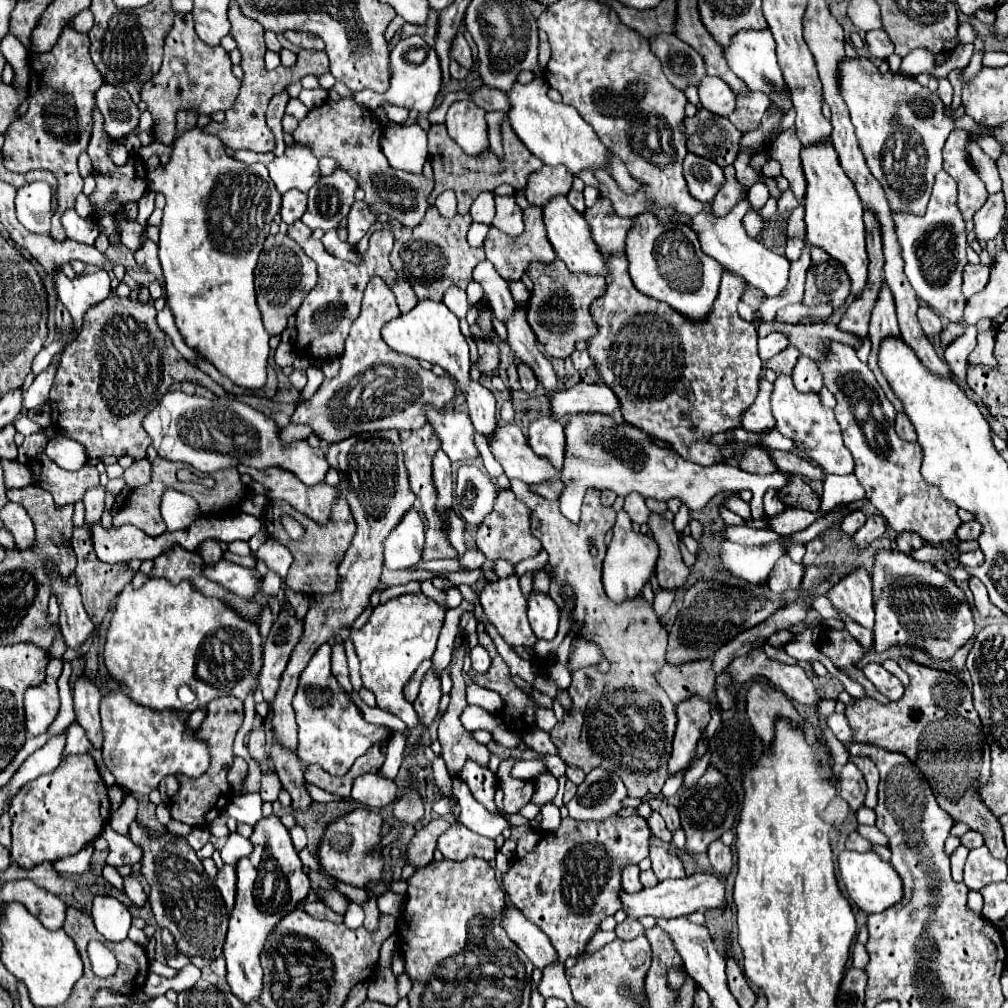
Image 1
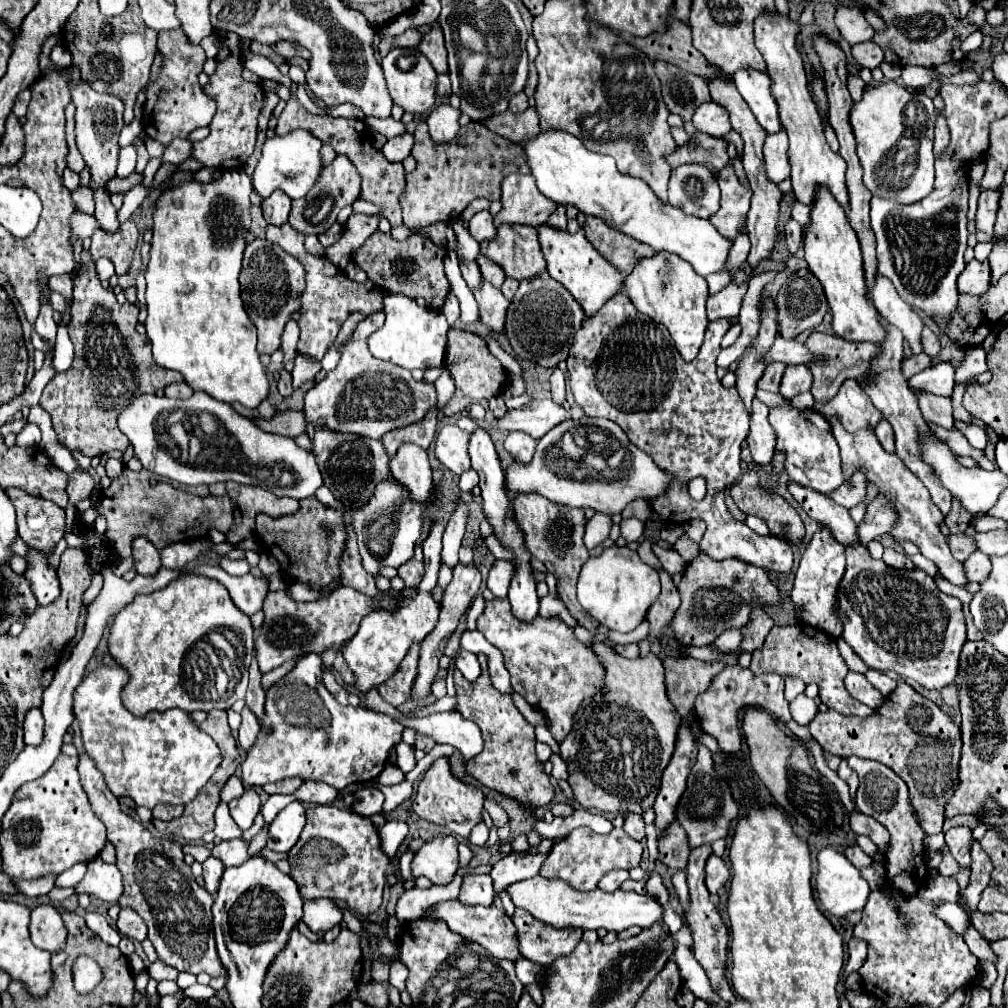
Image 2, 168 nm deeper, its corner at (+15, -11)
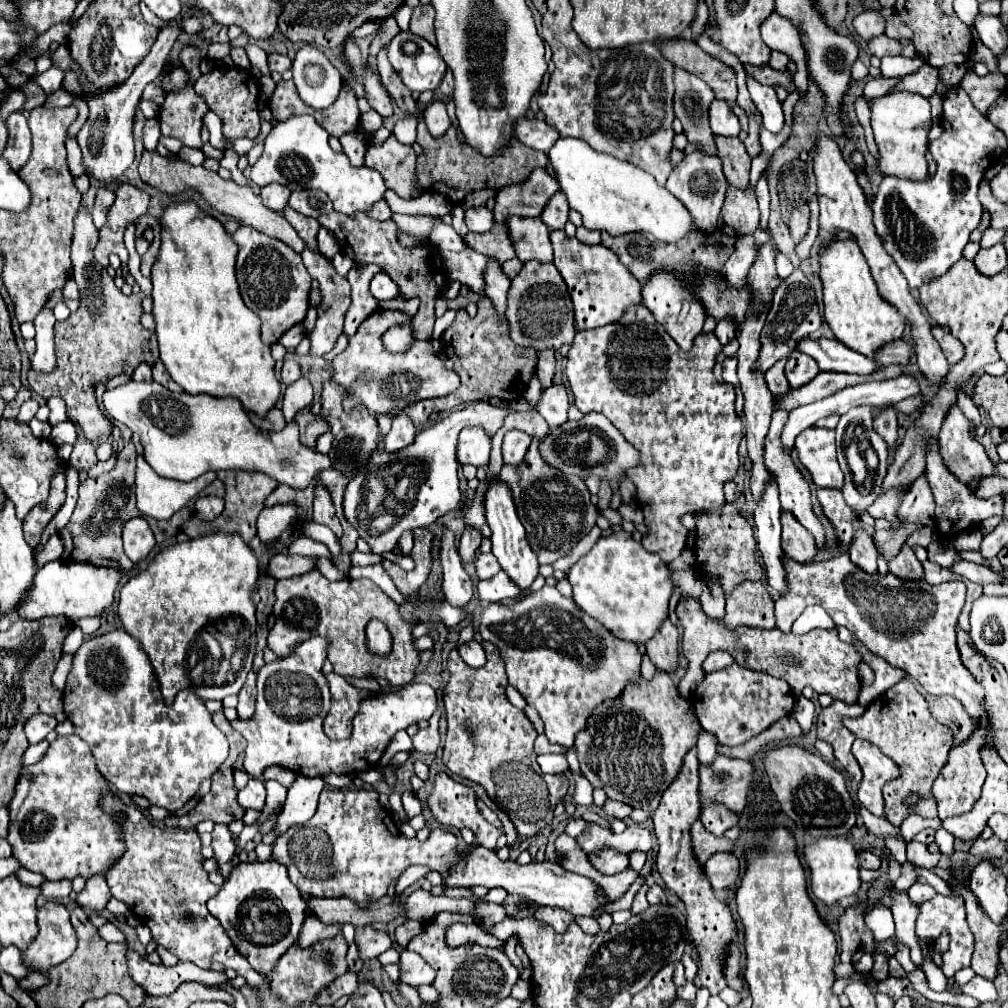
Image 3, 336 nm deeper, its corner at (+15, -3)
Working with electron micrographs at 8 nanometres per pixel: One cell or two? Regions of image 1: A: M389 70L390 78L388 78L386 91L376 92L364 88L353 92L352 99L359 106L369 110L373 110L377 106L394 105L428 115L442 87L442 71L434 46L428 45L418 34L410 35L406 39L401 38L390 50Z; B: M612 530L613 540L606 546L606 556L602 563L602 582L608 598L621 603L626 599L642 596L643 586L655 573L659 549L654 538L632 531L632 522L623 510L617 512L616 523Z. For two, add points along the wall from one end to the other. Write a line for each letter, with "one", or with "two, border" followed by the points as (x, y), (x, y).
A: one
B: one

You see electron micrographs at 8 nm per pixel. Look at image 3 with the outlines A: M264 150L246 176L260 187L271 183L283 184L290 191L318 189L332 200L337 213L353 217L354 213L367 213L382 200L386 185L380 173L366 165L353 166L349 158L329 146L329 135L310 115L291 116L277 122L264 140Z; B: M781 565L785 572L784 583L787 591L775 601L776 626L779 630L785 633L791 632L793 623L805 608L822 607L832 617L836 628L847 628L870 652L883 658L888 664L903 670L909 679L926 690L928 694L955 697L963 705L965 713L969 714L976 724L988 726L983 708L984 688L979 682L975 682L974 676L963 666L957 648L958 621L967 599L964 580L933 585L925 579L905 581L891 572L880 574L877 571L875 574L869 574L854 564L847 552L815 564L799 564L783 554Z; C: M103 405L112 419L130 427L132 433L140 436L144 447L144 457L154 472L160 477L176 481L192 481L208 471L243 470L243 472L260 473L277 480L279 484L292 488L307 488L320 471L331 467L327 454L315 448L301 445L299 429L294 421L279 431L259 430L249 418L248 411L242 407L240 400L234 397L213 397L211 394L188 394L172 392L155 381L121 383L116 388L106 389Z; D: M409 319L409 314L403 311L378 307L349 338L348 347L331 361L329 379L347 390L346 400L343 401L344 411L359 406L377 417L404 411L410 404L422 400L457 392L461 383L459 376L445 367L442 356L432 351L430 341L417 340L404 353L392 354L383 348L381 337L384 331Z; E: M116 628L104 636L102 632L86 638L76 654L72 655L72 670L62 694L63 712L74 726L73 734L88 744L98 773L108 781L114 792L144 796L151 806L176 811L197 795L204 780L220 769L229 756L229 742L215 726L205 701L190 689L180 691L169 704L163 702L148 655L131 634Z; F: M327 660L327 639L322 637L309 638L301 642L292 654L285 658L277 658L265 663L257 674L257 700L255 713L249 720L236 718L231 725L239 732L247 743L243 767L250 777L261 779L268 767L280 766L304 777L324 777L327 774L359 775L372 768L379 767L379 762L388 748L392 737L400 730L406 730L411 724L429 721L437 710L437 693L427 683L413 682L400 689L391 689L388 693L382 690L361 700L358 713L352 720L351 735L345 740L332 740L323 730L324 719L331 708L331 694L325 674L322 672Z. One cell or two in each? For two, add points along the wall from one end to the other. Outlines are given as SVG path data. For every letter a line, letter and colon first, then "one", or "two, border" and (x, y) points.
A: one
B: one
C: one
D: one
E: one
F: one

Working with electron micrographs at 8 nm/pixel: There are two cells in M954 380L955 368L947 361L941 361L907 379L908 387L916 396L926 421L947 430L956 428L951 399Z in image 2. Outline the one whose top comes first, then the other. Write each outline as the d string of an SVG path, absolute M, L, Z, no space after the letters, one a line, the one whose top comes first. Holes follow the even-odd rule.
M941 361L928 367L915 376L907 379L908 387L913 394L929 393L938 396L952 397L954 389L955 368L949 362Z
M917 393L915 396L926 421L936 423L947 430L954 430L956 428L956 421L952 414L951 397L929 393Z

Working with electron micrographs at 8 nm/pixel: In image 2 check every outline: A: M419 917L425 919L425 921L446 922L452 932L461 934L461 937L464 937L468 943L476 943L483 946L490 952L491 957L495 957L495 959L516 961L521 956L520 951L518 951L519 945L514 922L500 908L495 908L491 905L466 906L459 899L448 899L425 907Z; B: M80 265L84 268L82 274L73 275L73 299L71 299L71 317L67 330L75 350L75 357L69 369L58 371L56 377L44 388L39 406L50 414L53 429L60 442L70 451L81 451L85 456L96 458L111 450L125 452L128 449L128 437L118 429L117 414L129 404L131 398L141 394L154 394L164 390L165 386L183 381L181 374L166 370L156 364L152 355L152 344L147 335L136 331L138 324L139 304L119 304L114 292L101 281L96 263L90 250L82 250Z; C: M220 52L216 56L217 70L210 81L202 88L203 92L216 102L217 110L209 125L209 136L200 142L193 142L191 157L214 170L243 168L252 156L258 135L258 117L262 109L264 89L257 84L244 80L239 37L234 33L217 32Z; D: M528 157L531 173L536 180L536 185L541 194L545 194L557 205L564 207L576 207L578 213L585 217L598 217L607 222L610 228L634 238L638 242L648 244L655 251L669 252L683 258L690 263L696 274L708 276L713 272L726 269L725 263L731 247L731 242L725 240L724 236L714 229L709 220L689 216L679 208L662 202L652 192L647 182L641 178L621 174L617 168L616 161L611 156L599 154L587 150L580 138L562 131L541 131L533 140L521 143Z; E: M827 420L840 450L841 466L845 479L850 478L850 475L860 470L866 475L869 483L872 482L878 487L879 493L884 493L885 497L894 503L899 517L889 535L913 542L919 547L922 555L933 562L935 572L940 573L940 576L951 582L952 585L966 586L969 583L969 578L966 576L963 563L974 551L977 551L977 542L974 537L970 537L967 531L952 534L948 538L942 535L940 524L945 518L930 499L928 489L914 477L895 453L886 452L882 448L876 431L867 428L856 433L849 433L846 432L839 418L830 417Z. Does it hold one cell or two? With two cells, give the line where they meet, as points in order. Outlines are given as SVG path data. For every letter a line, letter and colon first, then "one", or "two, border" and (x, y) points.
A: one
B: one
C: one
D: one
E: two, border (947, 538), (947, 546), (950, 552), (963, 562)

